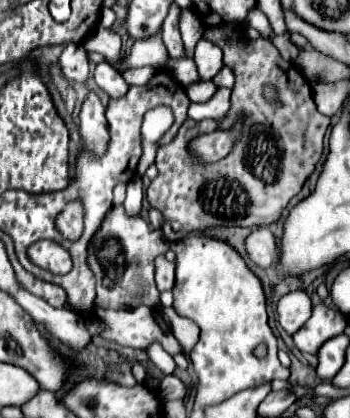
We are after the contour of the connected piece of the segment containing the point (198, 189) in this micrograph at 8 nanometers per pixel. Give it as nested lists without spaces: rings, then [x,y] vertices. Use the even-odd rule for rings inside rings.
[[[231,27],[207,29],[203,37],[223,49],[223,61],[235,73],[233,107],[225,119],[219,121],[187,119],[175,139],[159,147],[155,161],[159,175],[151,181],[147,199],[149,205],[163,215],[161,231],[167,241],[179,241],[179,233],[185,235],[201,227],[261,227],[279,221],[289,201],[315,171],[323,155],[323,137],[329,127],[329,117],[321,115],[315,107],[311,85],[297,67],[283,61],[275,45],[265,39],[245,41],[243,33]],[[227,37],[239,39],[227,45]],[[265,83],[275,83],[279,87],[279,105],[269,105],[261,99],[261,87]],[[239,111],[247,111],[249,135],[235,145],[231,155],[219,163],[206,164],[189,153],[191,139],[216,129],[227,129]]]

